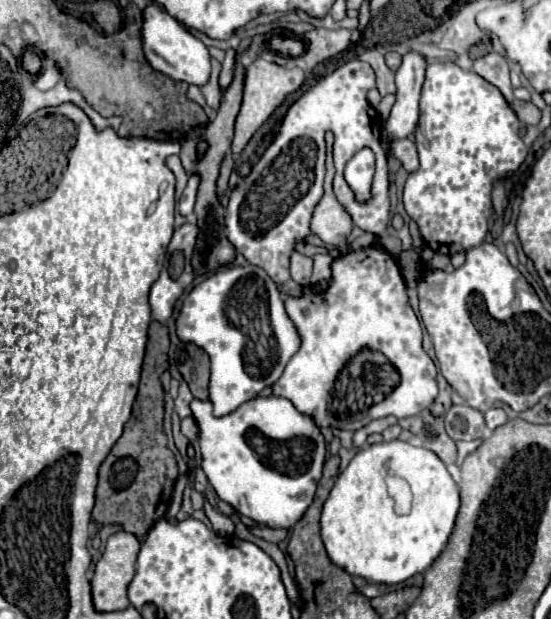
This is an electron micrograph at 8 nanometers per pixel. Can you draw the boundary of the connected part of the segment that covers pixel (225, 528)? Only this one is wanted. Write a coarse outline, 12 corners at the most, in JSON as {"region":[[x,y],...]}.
{"region":[[206,499],[203,509],[216,533],[232,535],[233,521]]}

